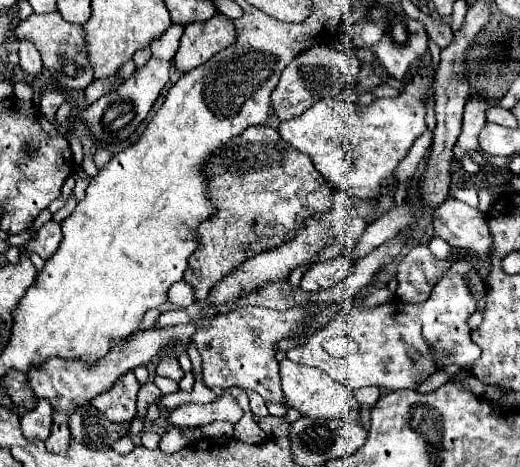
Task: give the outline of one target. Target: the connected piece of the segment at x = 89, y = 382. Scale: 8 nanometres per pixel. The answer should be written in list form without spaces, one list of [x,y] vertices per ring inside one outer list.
[[[203,317],[197,323],[189,323],[189,325],[177,325],[177,327],[169,327],[169,329],[149,329],[149,331],[137,331],[135,335],[131,335],[129,339],[117,341],[111,351],[97,361],[95,365],[83,365],[83,361],[63,361],[63,359],[49,359],[43,365],[37,365],[31,373],[27,373],[27,379],[35,391],[35,395],[41,399],[45,397],[51,407],[55,411],[61,411],[65,415],[71,415],[77,407],[87,405],[93,397],[105,393],[107,389],[111,389],[111,385],[115,383],[117,377],[121,377],[123,373],[139,367],[139,365],[147,365],[149,359],[153,355],[157,355],[163,347],[169,345],[177,345],[181,341],[191,339],[191,335],[197,331],[197,327],[205,325],[211,317]]]

